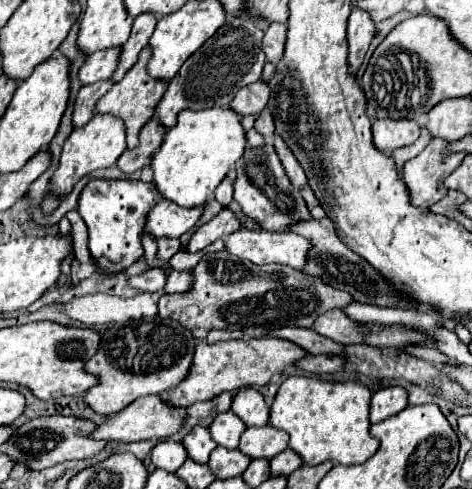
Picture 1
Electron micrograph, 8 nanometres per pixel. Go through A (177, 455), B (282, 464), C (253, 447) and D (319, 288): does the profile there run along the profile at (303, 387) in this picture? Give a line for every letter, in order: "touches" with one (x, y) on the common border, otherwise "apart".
A: apart
B: touches (296, 453)
C: touches (282, 431)
D: apart

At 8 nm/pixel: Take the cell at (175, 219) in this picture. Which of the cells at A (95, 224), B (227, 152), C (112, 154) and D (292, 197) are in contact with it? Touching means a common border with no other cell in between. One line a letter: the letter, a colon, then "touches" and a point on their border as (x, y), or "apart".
A: touches (147, 215)
B: touches (179, 205)
C: apart
D: apart

